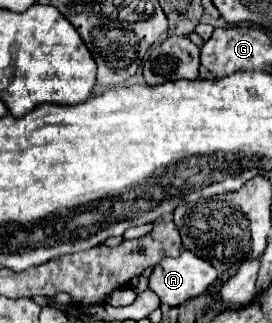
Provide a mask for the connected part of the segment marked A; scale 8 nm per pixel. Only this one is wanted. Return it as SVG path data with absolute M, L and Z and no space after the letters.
M183 250L177 258L165 258L153 268L149 288L163 304L179 306L205 292L215 280L217 270L209 262L189 250Z

